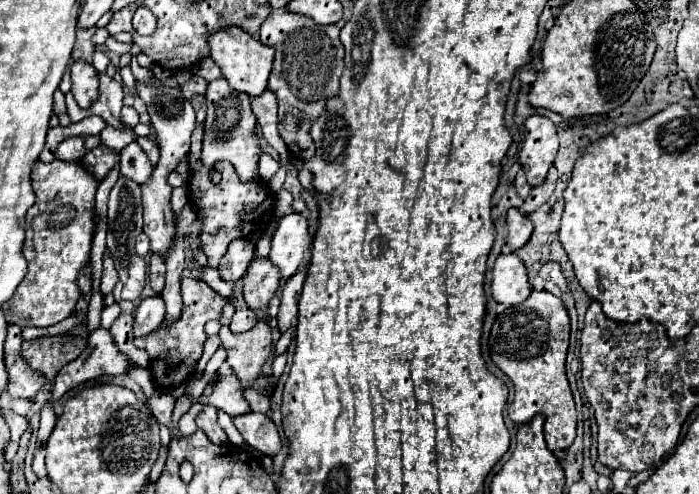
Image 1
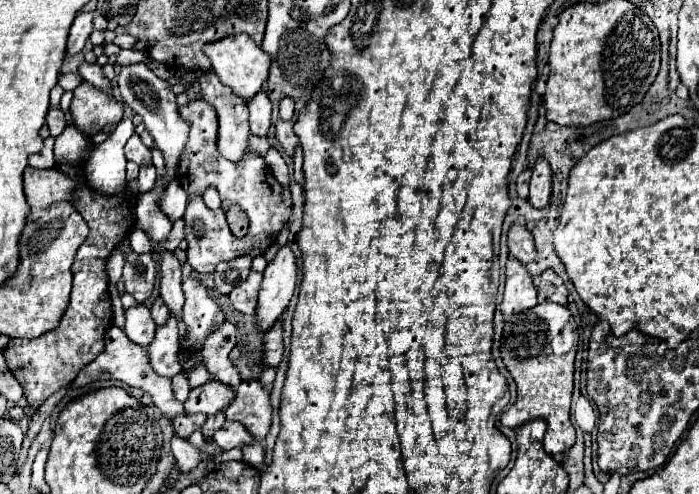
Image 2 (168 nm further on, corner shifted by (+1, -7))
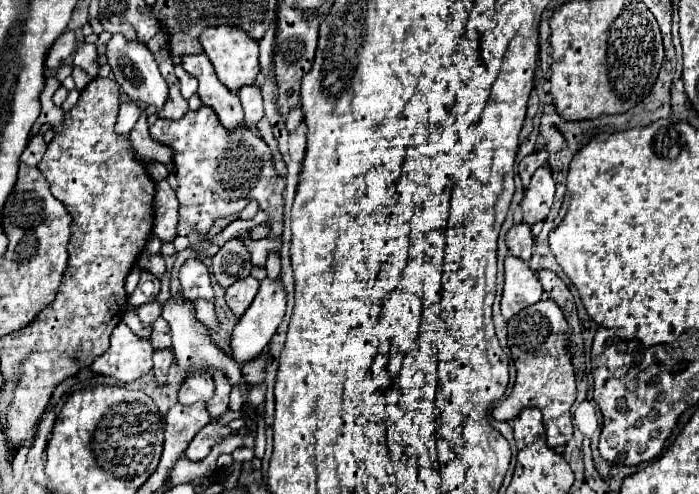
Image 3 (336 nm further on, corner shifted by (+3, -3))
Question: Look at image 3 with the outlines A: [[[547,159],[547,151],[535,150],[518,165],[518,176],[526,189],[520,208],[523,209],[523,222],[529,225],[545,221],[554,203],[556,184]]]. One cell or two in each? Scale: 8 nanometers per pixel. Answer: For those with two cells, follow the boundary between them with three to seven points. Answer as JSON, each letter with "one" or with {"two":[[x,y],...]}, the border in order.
{"A":{"two":[[547,165],[541,165],[532,174],[526,189]]}}

